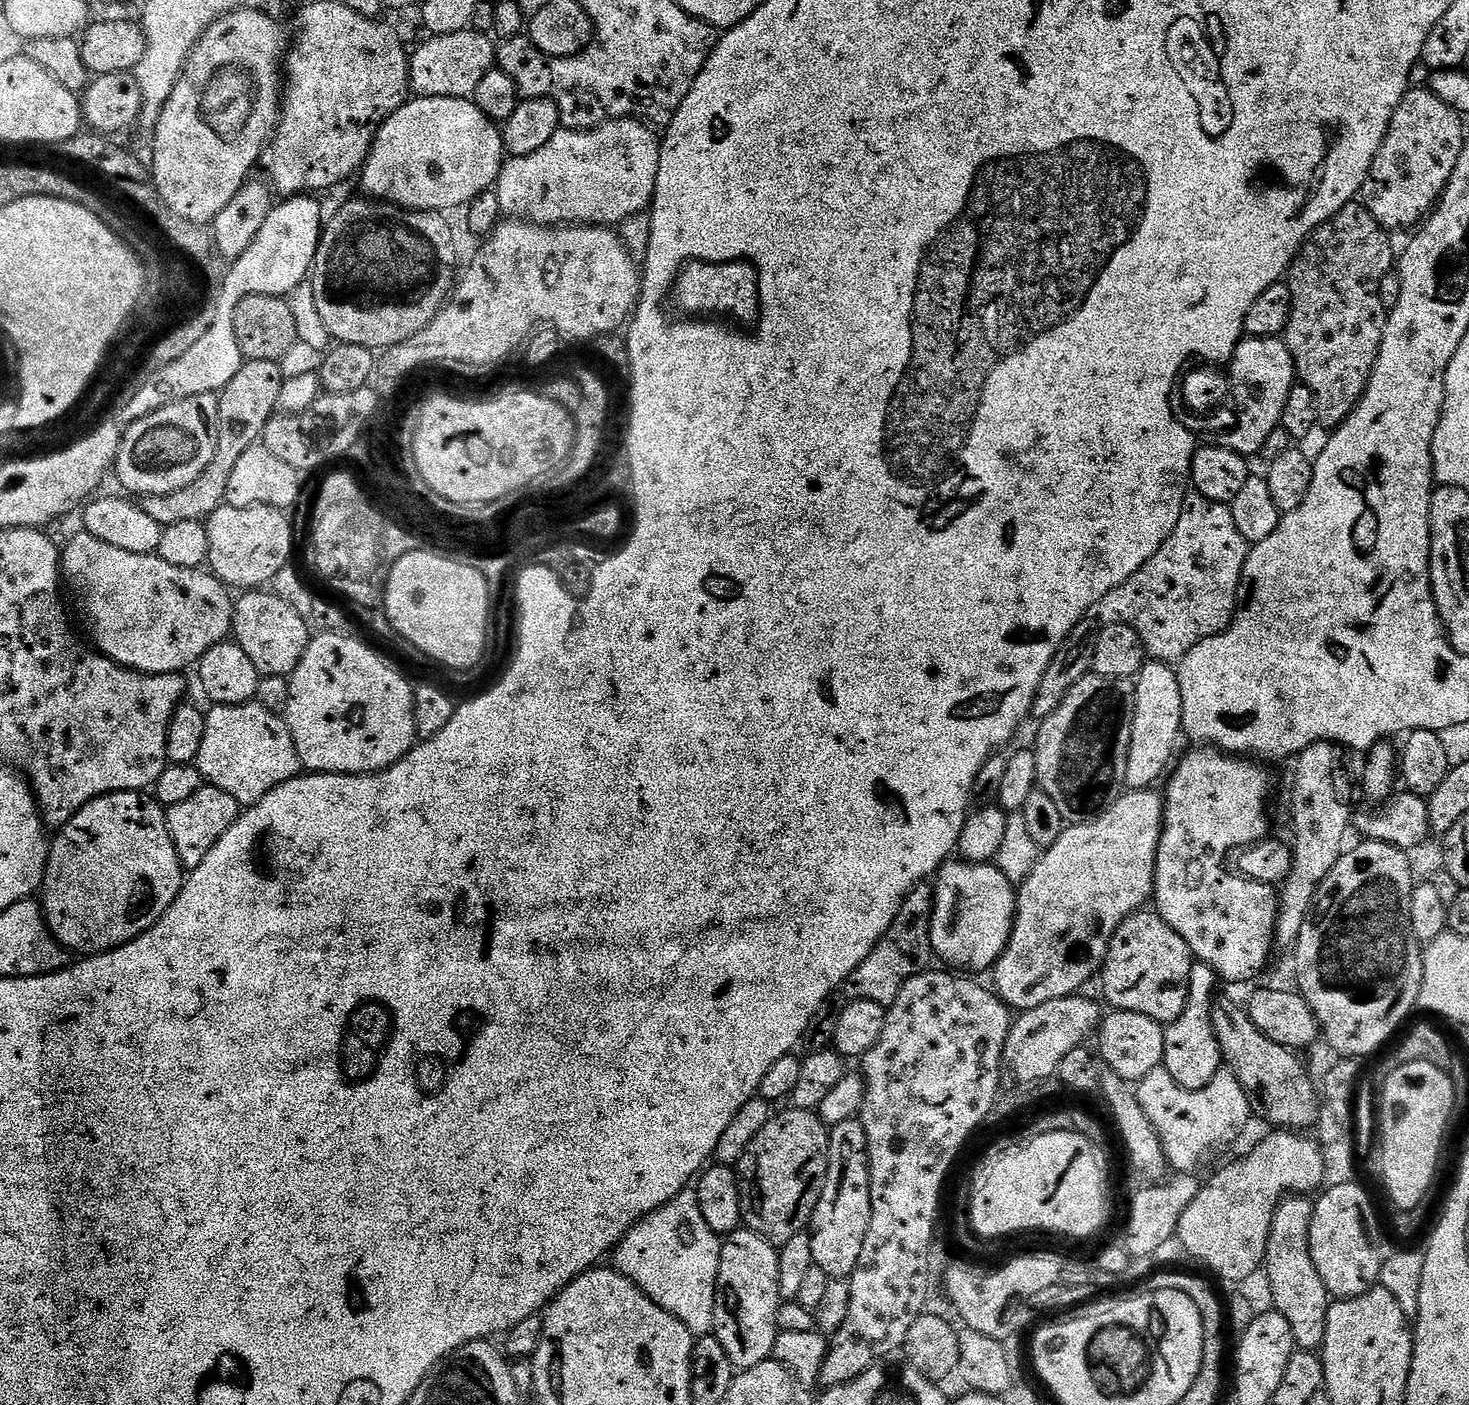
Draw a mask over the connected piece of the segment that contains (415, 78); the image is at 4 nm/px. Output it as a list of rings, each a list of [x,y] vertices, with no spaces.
[[[475,30],[467,32],[455,32],[445,36],[432,36],[415,53],[411,53],[408,62],[408,83],[411,91],[417,97],[437,96],[438,98],[458,98],[459,100],[471,97],[472,92],[486,78],[486,74],[493,71],[497,63],[497,45],[494,43],[491,35]]]

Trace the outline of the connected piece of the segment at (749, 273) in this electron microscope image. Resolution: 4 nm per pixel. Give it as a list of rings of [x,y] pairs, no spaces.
[[[690,260],[676,275],[670,296],[688,318],[727,318],[737,320],[732,322],[740,326],[755,325],[760,319],[760,275],[746,260],[728,260],[724,264]]]

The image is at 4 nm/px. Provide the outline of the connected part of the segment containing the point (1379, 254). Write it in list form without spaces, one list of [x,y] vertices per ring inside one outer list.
[[[1363,203],[1347,204],[1339,214],[1309,235],[1286,273],[1286,283],[1292,291],[1292,313],[1282,339],[1296,363],[1297,377],[1317,398],[1321,425],[1339,426],[1351,412],[1355,412],[1372,376],[1372,367],[1376,365],[1386,323],[1379,284],[1394,268],[1392,240],[1388,236],[1391,235]]]

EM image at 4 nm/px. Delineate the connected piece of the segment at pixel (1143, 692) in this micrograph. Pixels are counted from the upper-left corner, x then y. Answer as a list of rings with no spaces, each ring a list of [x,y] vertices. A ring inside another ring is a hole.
[[[1149,659],[1142,666],[1134,678],[1134,687],[1134,718],[1126,758],[1126,785],[1132,790],[1148,790],[1156,786],[1160,775],[1162,780],[1177,755],[1176,743],[1182,740],[1184,731],[1182,690],[1178,686],[1176,668],[1171,663],[1154,659]]]

